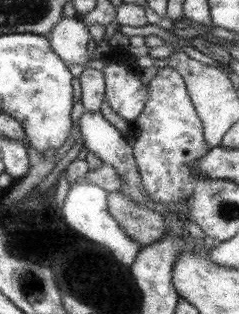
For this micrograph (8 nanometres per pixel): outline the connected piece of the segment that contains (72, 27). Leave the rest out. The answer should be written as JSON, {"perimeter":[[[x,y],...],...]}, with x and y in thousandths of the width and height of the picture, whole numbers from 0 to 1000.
{"perimeter":[[[255,54],[238,80],[205,105],[205,153],[251,185],[272,210],[318,204],[335,210],[381,210],[372,185],[356,172],[356,143],[372,131],[372,105],[339,67],[314,54]]]}

